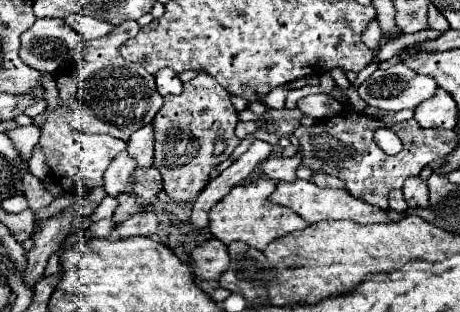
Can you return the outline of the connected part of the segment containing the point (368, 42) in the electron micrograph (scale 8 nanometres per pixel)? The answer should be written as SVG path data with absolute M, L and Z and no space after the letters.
M373 20L373 22L369 22L369 26L363 34L363 42L371 52L377 52L379 50L379 40L381 40L381 28L379 28L377 20Z

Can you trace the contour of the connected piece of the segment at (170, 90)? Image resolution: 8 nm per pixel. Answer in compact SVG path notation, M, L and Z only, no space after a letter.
M163 68L155 74L155 80L157 80L157 92L161 96L167 96L167 94L179 94L183 90L183 82L179 80L177 72L169 70L169 68Z

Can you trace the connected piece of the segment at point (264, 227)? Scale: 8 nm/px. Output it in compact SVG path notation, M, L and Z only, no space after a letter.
M259 178L259 180L245 182L245 184L231 188L231 192L221 202L217 202L209 212L211 234L215 238L223 240L225 244L241 240L241 242L245 242L257 250L265 250L267 244L271 244L273 240L281 238L289 232L307 228L307 222L299 214L295 214L293 210L289 210L285 206L273 204L269 200L273 190L275 190L275 182L269 178Z

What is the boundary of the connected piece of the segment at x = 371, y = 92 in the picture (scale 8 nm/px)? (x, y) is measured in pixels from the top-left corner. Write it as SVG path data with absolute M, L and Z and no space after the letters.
M395 64L387 70L375 70L357 92L369 106L399 112L415 108L437 90L437 82L431 76L415 74L405 64Z

